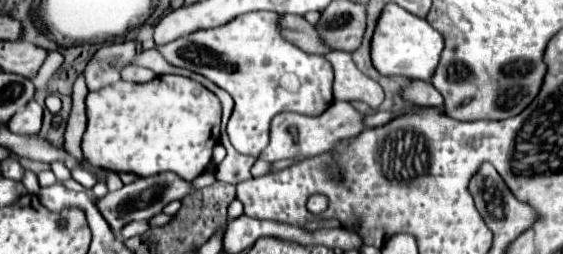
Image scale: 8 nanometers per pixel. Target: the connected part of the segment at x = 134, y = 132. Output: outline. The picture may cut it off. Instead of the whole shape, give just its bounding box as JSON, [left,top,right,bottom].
[82,75,222,181]

